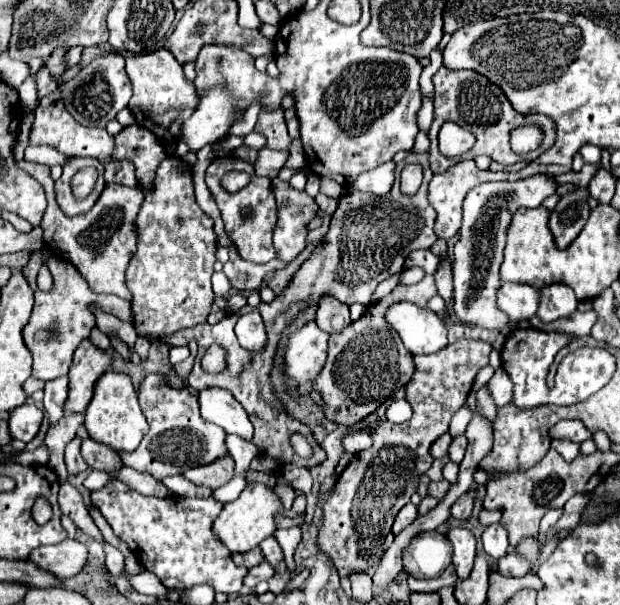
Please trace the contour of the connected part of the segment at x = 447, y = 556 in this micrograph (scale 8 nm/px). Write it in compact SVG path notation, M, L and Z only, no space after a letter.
M426 531L412 539L404 551L404 569L414 577L436 577L452 559L452 547L448 539L438 531Z

